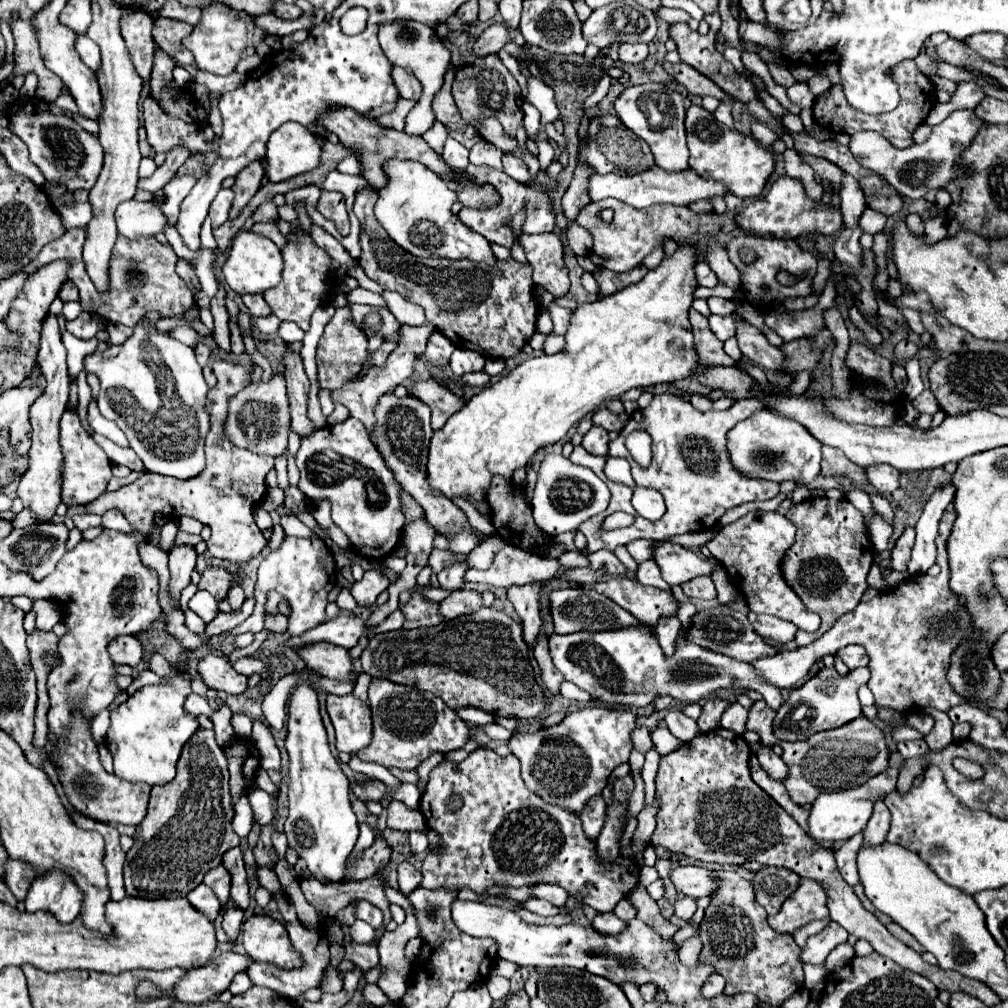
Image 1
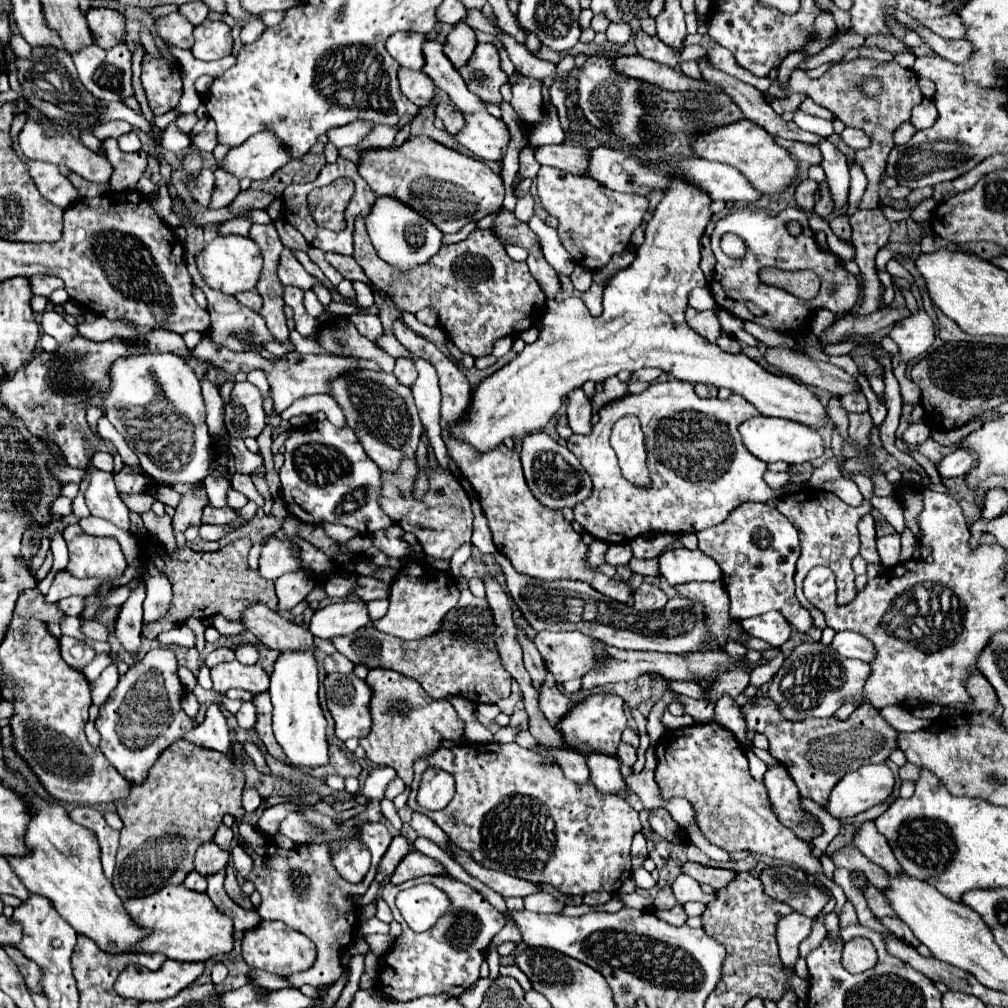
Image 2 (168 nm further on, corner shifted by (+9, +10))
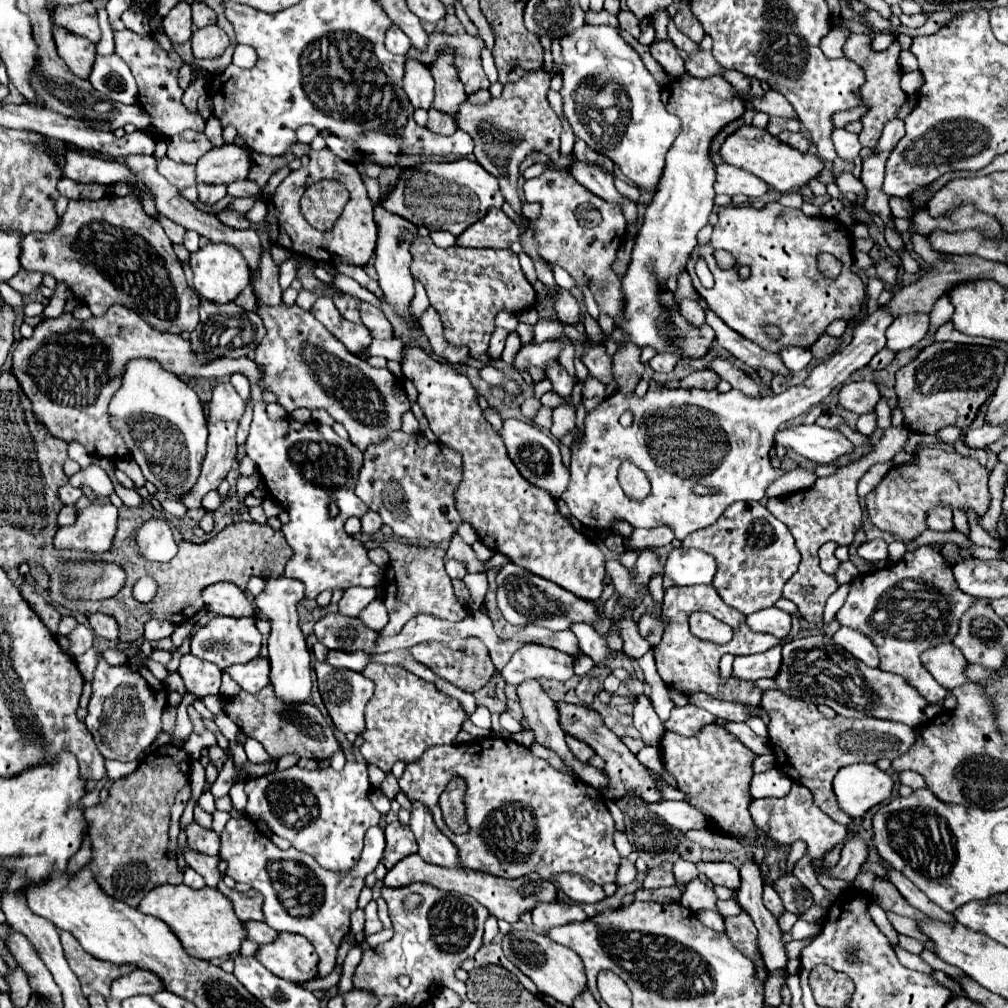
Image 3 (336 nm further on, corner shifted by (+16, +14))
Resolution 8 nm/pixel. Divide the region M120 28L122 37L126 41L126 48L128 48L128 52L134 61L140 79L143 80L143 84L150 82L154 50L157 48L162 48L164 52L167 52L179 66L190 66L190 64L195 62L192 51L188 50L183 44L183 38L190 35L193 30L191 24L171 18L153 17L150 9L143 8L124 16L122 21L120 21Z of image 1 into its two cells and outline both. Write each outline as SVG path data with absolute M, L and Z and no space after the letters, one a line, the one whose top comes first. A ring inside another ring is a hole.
M146 8L132 12L120 21L121 34L126 41L126 48L143 84L150 82L154 50L157 49L152 36L154 22L153 13Z
M155 17L152 36L157 48L167 52L179 66L190 66L195 59L192 51L183 44L183 38L190 35L191 24L171 18Z

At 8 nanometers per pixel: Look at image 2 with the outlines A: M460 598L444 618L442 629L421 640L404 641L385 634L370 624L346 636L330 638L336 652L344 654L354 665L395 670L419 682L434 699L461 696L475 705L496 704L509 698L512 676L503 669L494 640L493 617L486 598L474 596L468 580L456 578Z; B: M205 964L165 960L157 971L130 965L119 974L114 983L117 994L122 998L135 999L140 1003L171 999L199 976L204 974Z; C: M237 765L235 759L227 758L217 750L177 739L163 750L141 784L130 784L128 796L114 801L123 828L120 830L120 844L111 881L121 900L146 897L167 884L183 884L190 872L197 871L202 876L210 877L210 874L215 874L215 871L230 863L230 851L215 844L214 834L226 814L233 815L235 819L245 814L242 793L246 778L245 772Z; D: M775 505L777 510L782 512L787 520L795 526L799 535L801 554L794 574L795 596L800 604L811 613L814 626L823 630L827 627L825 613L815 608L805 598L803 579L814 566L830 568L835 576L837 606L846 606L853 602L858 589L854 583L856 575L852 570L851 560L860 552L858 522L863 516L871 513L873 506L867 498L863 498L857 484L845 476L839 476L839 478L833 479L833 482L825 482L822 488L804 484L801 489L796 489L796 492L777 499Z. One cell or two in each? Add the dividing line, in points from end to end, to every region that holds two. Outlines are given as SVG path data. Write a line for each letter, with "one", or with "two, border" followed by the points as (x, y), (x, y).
A: one
B: one
C: two, border (213, 841), (204, 842), (195, 850), (193, 856), (194, 870)
D: two, border (821, 488), (832, 491), (853, 506), (859, 505), (864, 498)

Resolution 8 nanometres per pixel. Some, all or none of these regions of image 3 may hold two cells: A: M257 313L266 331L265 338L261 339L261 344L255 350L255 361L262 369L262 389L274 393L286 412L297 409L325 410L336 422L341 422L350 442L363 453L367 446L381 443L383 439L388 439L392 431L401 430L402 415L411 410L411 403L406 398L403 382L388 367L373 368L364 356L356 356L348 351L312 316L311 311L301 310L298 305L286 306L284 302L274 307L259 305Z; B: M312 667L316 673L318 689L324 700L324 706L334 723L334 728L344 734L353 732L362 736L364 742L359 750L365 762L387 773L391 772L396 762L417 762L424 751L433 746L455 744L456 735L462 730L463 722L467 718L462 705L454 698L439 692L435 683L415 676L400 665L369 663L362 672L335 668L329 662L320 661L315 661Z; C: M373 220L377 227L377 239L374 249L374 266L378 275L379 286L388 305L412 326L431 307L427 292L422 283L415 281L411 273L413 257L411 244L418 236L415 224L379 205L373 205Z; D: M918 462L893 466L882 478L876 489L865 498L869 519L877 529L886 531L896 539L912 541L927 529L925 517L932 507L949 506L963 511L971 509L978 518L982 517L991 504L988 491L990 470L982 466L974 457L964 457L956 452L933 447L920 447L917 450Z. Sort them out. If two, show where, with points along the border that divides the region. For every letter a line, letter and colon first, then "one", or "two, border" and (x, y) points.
A: one
B: two, border (360, 672), (374, 684), (374, 689), (365, 705), (364, 726), (359, 734)
C: two, border (415, 281), (413, 283), (414, 292), (407, 306), (415, 321)
D: one

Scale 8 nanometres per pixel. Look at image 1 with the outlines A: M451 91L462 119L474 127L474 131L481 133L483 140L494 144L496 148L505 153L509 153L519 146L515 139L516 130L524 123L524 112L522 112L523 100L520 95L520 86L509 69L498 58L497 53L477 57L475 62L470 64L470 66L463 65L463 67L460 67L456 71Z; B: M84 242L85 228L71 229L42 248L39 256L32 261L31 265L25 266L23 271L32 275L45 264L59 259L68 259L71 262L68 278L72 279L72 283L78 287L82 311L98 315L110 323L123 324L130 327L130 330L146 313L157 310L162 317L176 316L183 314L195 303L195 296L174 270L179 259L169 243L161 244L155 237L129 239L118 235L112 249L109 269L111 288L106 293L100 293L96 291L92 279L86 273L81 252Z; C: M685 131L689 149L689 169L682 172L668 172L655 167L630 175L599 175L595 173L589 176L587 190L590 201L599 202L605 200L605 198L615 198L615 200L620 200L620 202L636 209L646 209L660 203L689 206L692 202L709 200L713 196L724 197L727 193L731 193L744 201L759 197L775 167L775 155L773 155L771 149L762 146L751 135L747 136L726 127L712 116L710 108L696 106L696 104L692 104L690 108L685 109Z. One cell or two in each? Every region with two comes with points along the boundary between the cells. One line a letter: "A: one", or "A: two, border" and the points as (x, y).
A: two, border (480, 132), (480, 124), (486, 118), (493, 118), (506, 134), (514, 138)
B: one
C: two, border (689, 169), (692, 169), (706, 179), (714, 179), (722, 183), (729, 192)

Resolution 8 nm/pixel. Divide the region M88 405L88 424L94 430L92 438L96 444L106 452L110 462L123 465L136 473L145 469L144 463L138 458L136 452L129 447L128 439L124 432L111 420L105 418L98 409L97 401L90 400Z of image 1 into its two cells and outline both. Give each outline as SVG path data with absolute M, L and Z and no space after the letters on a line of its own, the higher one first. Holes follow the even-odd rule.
M92 399L90 400L90 405L88 405L88 424L90 428L94 430L94 433L102 434L105 438L109 438L112 442L115 442L116 445L122 446L124 448L129 446L128 439L126 438L124 432L111 420L105 418L105 416L100 413L98 409L97 401Z
M94 433L92 435L96 444L100 446L106 452L110 462L113 464L123 465L130 468L131 471L136 471L136 473L142 472L145 469L144 463L140 458L138 458L136 452L132 450L129 446L124 448L122 446L116 445L115 442L105 438L102 434Z

